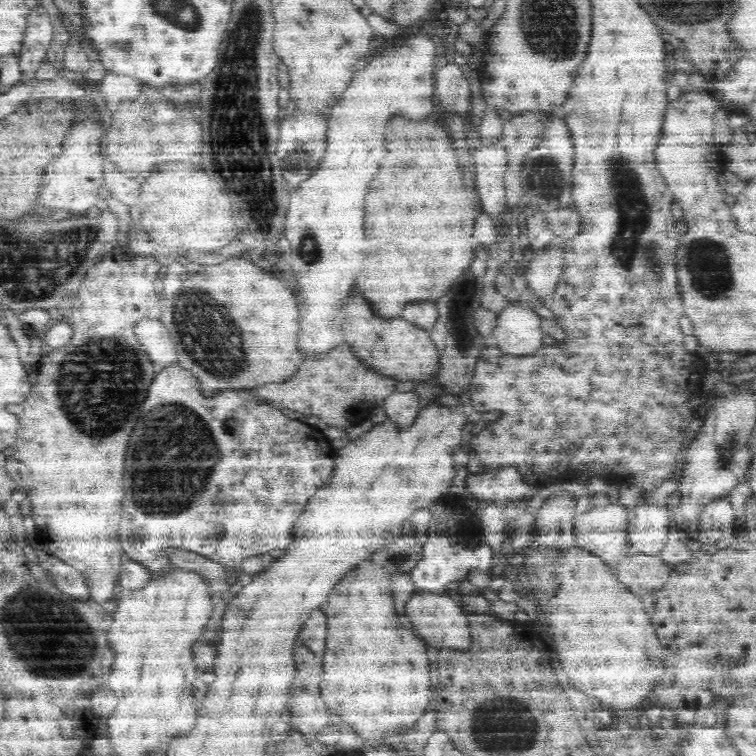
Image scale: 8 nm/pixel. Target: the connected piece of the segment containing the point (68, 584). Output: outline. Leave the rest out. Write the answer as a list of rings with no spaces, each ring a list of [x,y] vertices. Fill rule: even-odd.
[[[40,550],[38,556],[40,556],[38,562],[46,567],[56,585],[60,587],[60,591],[78,599],[89,599],[90,585],[82,572],[79,572],[76,567],[70,566],[68,562],[44,552],[44,550]]]

